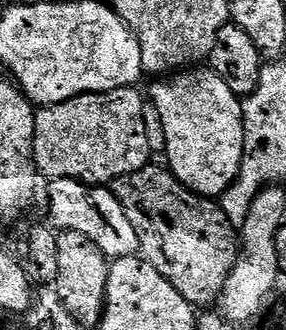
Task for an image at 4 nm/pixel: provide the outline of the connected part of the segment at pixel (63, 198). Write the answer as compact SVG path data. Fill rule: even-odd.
M65 177L55 178L55 183L48 187L48 197L50 195L50 215L53 226L63 232L76 231L80 235L88 235L97 246L114 257L130 257L142 247L142 235L138 232L138 223L130 216L130 211L126 208L126 203L113 191L110 185L95 185L89 181L80 179L67 179Z

